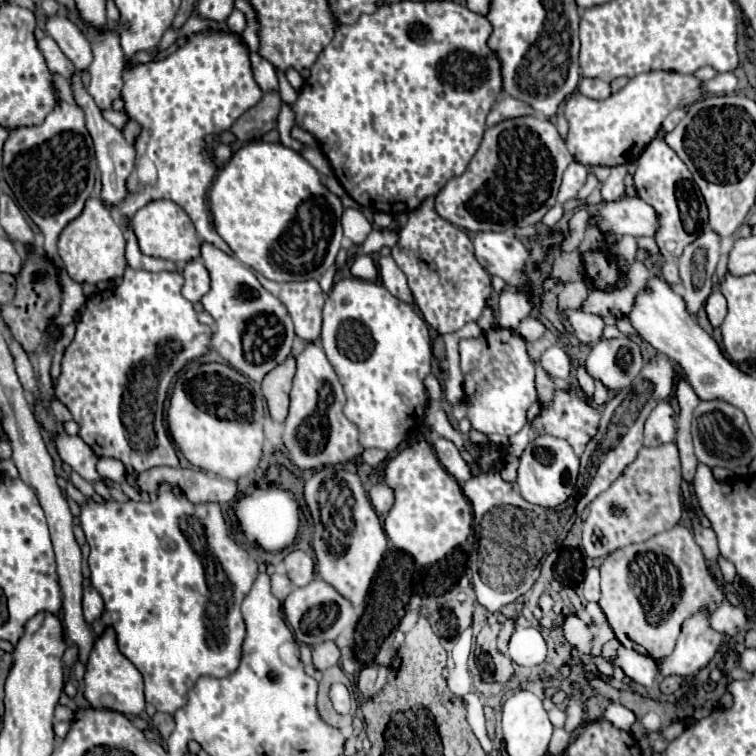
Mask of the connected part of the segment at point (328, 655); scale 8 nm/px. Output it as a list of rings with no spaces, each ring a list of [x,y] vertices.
[[[324,641],[316,647],[312,647],[312,659],[314,659],[314,667],[324,671],[332,665],[338,665],[340,661],[340,649],[334,641]]]

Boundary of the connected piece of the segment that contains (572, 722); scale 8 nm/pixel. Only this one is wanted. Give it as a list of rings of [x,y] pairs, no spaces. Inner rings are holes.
[[[570,699],[570,701],[568,701],[568,707],[566,707],[566,713],[568,713],[568,719],[566,719],[564,729],[566,729],[568,733],[572,733],[572,731],[580,725],[580,721],[582,721],[582,717],[584,717],[582,705],[580,705],[576,699]]]

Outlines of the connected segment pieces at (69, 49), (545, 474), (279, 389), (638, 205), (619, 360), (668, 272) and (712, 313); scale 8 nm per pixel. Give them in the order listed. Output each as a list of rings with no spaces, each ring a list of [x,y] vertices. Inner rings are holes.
[[[54,15],[46,17],[44,29],[58,43],[60,51],[74,63],[78,71],[84,71],[92,63],[92,47],[76,23]]]
[[[542,435],[538,439],[532,439],[528,447],[524,449],[520,457],[516,483],[526,501],[540,505],[540,507],[558,507],[572,495],[576,487],[578,469],[580,469],[580,459],[576,457],[572,447],[564,439]]]
[[[288,357],[282,365],[272,369],[262,381],[262,393],[268,401],[268,411],[272,419],[278,423],[284,423],[284,419],[288,417],[294,371],[296,371],[294,357]]]
[[[640,197],[604,203],[596,213],[590,213],[588,227],[598,227],[606,235],[648,235],[656,233],[658,221],[654,209]]]
[[[628,335],[616,339],[600,339],[592,345],[586,359],[586,369],[594,379],[600,379],[606,389],[620,391],[632,383],[644,365],[642,347]]]
[[[666,261],[662,265],[662,277],[670,283],[680,283],[680,277],[678,277],[678,265],[674,261]]]
[[[716,289],[716,291],[708,297],[708,301],[706,301],[706,313],[708,313],[708,319],[710,319],[712,327],[720,327],[720,325],[722,325],[722,321],[724,321],[724,317],[726,317],[726,311],[728,311],[726,299],[724,299],[724,295]]]

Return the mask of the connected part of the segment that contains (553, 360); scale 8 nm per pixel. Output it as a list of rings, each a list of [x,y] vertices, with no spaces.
[[[552,345],[544,351],[544,355],[540,357],[542,361],[542,367],[552,375],[552,377],[562,377],[562,379],[568,379],[570,377],[570,369],[572,369],[572,363],[570,363],[570,357],[568,353],[558,347],[558,345]]]

